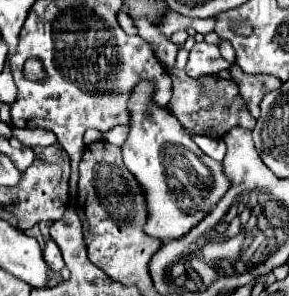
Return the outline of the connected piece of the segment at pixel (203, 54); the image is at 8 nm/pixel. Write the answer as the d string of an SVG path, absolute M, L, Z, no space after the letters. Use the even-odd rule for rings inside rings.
M196 42L190 50L188 64L186 64L186 74L192 78L200 78L204 74L218 74L220 70L228 70L230 64L220 56L220 50L216 44L208 42Z

